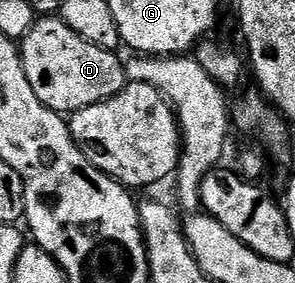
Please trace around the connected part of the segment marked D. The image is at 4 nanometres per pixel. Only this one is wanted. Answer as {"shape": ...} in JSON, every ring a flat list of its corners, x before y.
{"shape":[[59,16,40,17,22,38,21,53,25,76,29,76,33,92,37,92,37,100,64,116,117,96,128,83,127,67,116,51,81,40]]}

